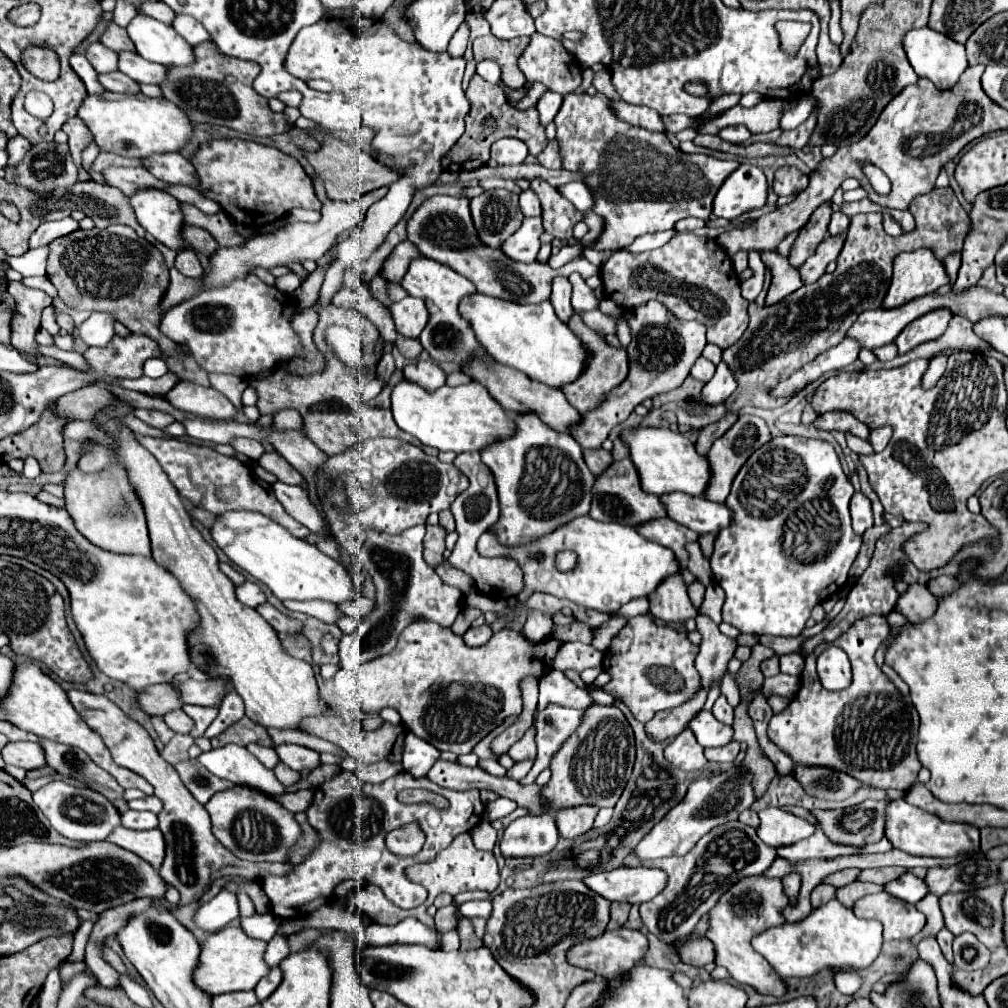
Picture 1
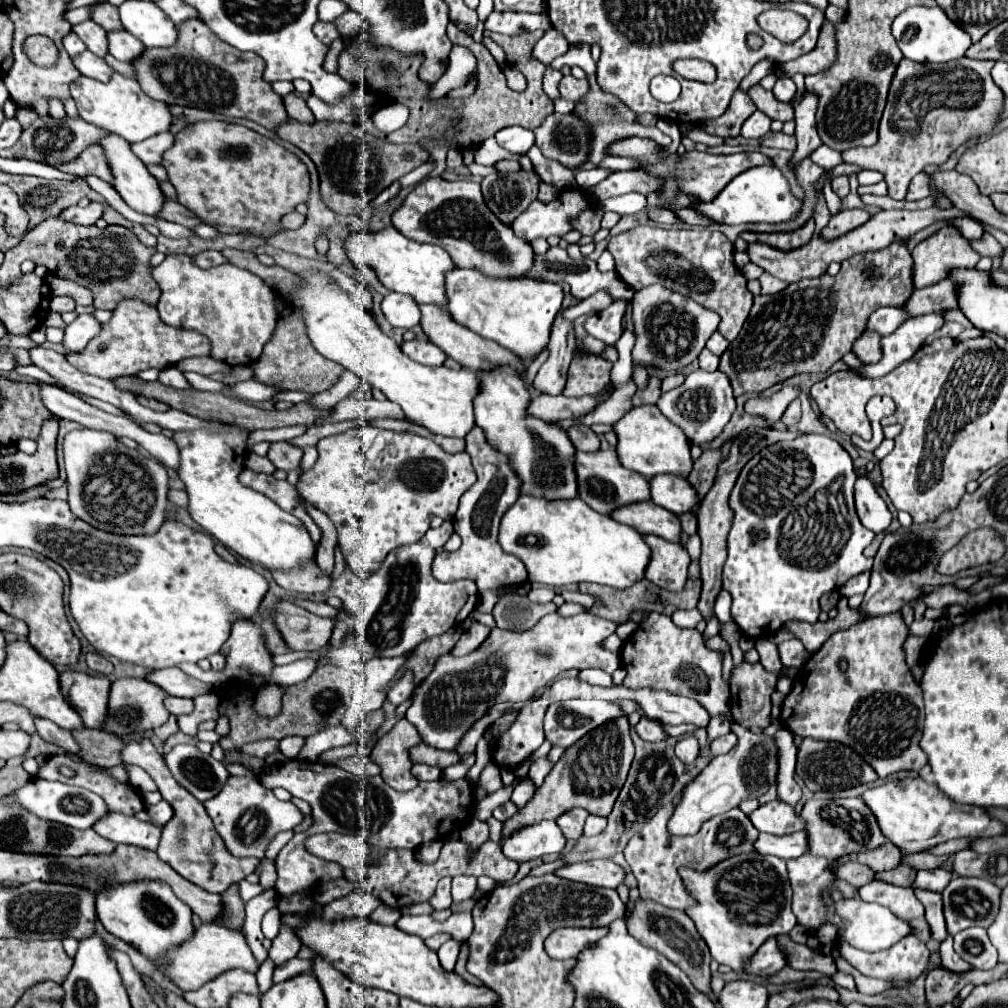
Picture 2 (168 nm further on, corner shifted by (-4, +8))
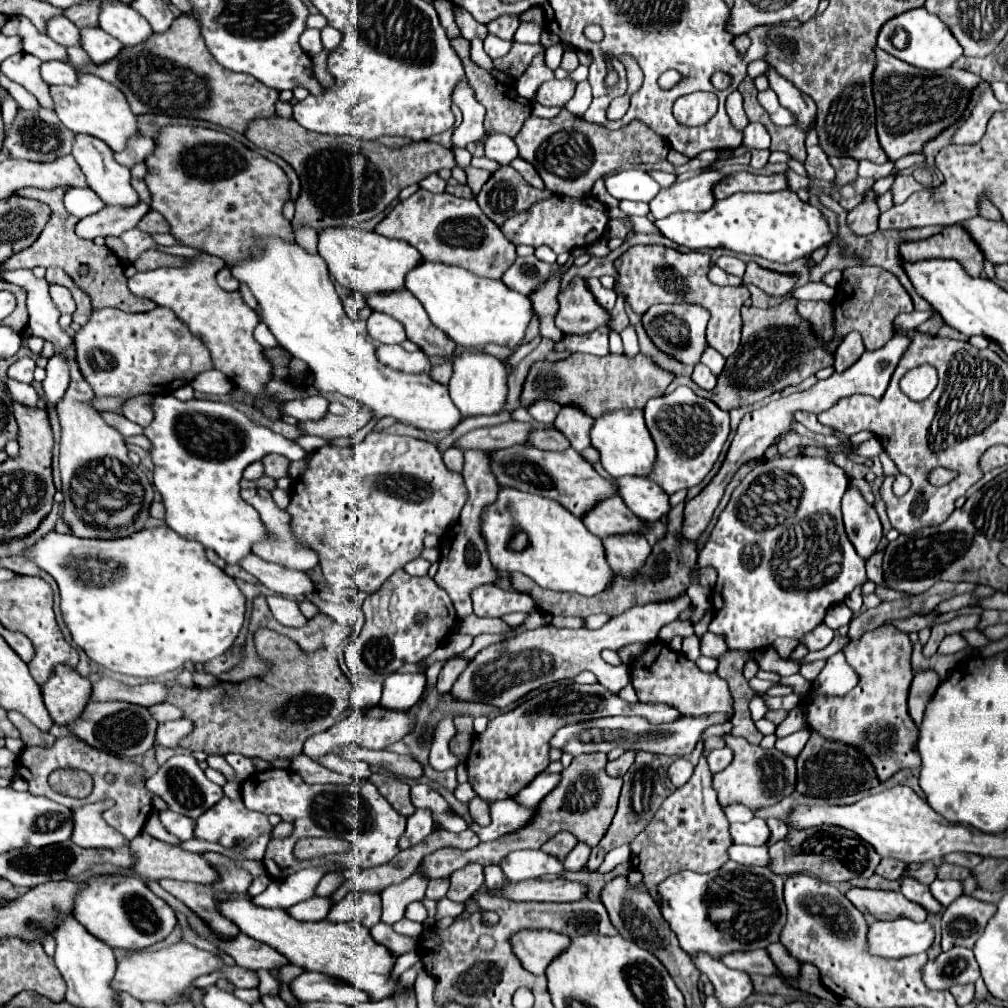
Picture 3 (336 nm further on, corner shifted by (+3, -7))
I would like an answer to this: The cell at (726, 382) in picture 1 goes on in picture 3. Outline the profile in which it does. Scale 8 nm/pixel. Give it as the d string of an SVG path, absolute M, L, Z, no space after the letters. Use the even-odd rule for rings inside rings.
M680 386L672 394L650 400L644 408L644 418L658 448L658 462L648 478L668 494L700 484L718 460L730 432L728 412L718 408L712 400L696 396L688 386Z

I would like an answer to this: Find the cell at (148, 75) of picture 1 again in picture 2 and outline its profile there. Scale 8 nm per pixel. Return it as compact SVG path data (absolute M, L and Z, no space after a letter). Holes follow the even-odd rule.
M125 29L107 31L107 51L119 61L133 61L143 53L143 43Z

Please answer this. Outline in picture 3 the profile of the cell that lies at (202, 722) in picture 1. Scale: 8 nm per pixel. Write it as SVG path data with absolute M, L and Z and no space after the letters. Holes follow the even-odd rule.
M188 718L164 722L164 724L158 724L156 742L162 746L168 746L168 748L178 748L180 740L186 738L190 732L192 732L192 720L188 720Z

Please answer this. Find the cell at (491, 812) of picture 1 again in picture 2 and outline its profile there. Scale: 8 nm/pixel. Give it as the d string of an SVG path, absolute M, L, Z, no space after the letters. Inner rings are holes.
M525 777L523 781L519 781L519 783L515 785L515 789L513 789L513 793L511 793L511 801L513 801L517 807L525 807L525 803L533 797L533 793L535 793L535 783L533 783L529 777Z

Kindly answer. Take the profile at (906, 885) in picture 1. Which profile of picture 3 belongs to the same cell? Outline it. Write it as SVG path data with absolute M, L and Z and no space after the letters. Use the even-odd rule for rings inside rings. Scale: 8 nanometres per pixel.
M934 880L930 884L930 892L942 906L948 906L962 894L962 884L958 880Z

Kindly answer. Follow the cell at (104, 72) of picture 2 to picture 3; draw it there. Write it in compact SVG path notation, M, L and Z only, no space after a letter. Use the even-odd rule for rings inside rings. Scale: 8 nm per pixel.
M44 62L40 66L40 74L46 84L66 84L66 86L78 84L78 70L74 70L66 62Z

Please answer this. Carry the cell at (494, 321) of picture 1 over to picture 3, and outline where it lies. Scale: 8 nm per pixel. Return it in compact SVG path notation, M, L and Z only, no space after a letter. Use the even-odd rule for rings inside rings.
M424 260L408 272L406 288L422 302L432 324L444 330L458 346L498 344L514 350L522 344L528 324L534 318L534 306L528 296L512 292L500 280L472 276L472 272L456 266Z

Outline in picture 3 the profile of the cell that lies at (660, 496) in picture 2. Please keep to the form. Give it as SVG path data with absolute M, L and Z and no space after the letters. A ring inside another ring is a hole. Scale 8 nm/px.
M624 476L618 480L620 498L628 504L628 508L646 522L658 522L670 512L670 496L660 490L660 486L652 484L650 478Z

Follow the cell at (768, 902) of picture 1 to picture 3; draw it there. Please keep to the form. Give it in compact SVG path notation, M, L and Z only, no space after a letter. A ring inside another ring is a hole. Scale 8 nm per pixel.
M726 862L720 870L698 874L698 872L678 872L668 876L660 884L662 896L662 916L670 924L672 932L678 936L680 946L696 956L700 952L710 954L710 958L720 960L732 952L744 952L750 948L766 948L772 942L780 942L780 932L786 924L786 905L782 898L784 878L776 876L770 868L750 868L736 862Z

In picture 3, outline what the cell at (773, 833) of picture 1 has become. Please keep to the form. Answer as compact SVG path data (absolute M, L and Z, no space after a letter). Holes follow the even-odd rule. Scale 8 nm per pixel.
M754 818L746 824L732 824L730 826L734 844L748 844L748 846L764 846L770 840L770 828L762 818Z

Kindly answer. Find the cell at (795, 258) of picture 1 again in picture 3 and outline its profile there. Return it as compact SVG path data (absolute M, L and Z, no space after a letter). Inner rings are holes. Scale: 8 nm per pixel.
M830 158L830 164L832 164L832 168L836 170L836 180L834 180L832 190L840 190L844 184L856 180L856 168L858 168L858 162L856 162L856 160Z

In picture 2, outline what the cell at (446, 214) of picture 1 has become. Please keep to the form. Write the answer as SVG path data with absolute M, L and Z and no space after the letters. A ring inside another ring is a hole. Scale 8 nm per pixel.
M429 177L421 181L391 215L393 225L409 239L443 247L457 267L479 269L491 277L525 277L533 267L533 249L527 241L515 237L509 225L503 225L487 209L479 183L445 181Z

